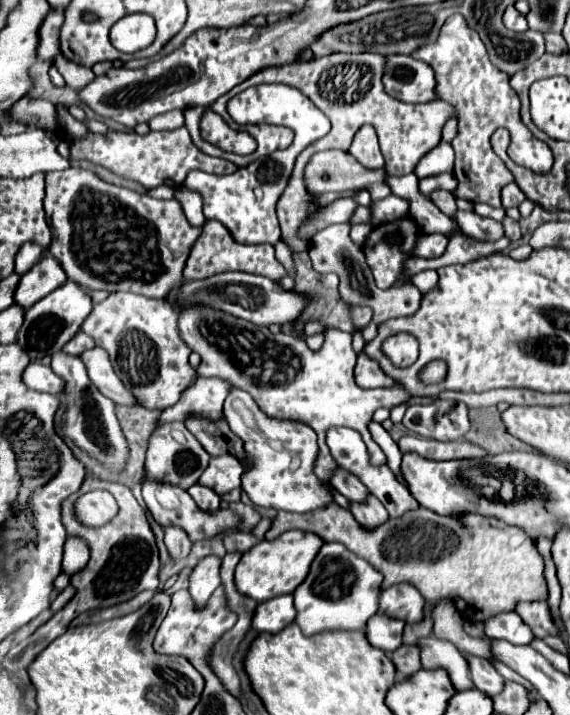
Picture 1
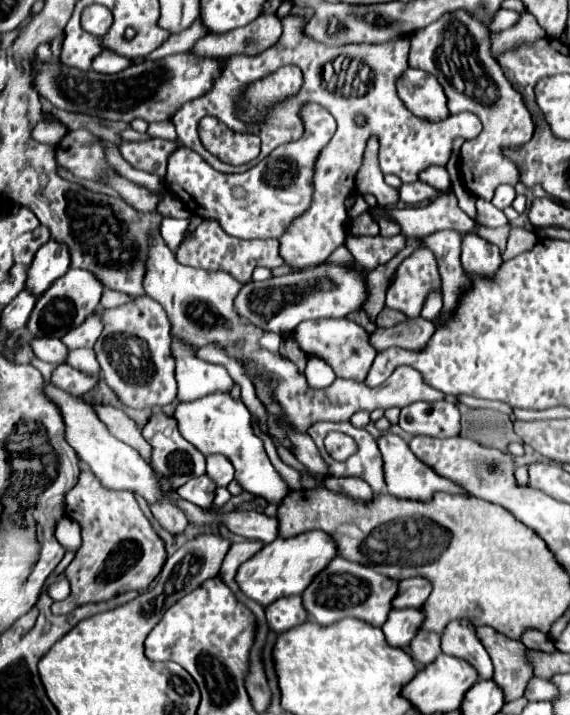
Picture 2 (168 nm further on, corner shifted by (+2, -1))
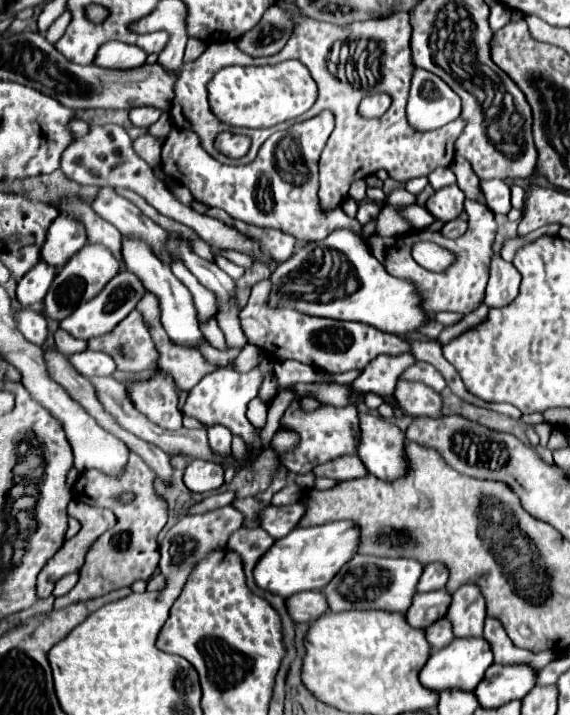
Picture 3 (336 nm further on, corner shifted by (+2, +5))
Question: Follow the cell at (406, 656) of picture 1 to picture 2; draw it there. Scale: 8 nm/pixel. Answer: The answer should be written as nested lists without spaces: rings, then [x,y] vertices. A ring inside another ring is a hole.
[[[417,632],[417,636],[407,646],[407,652],[417,664],[427,666],[439,656],[441,652],[439,644],[441,644],[441,638],[435,632]]]

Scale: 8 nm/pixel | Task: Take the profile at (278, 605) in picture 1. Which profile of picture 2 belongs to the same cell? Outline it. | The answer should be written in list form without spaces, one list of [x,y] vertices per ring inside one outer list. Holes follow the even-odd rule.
[[[301,596],[279,598],[265,608],[267,626],[273,632],[285,632],[307,620],[307,612],[301,604]]]

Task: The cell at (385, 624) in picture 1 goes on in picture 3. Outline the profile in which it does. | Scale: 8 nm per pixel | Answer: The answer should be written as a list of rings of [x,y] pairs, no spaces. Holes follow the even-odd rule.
[[[445,588],[417,594],[413,598],[413,606],[407,610],[407,622],[413,628],[427,628],[437,618],[443,618],[447,614],[449,604],[451,604],[451,594]]]

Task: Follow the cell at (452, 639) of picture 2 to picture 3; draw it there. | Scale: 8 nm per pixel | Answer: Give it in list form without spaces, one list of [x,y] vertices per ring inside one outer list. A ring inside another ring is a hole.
[[[465,584],[453,594],[447,618],[453,618],[453,632],[457,638],[483,636],[485,598],[477,584]]]

